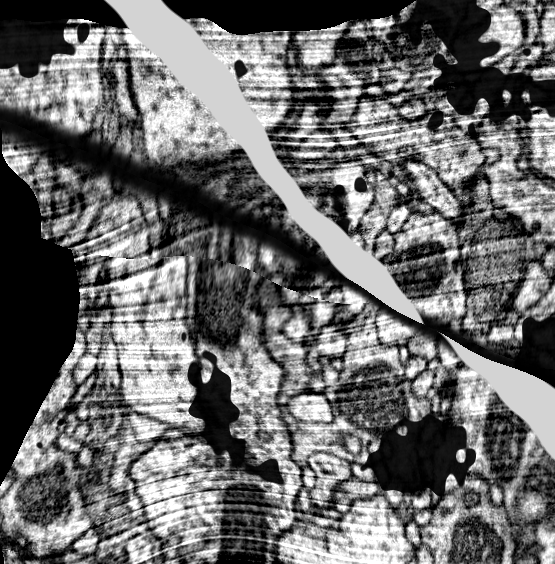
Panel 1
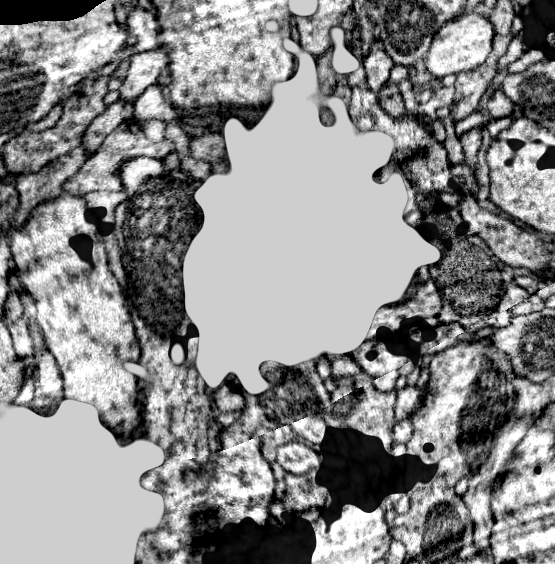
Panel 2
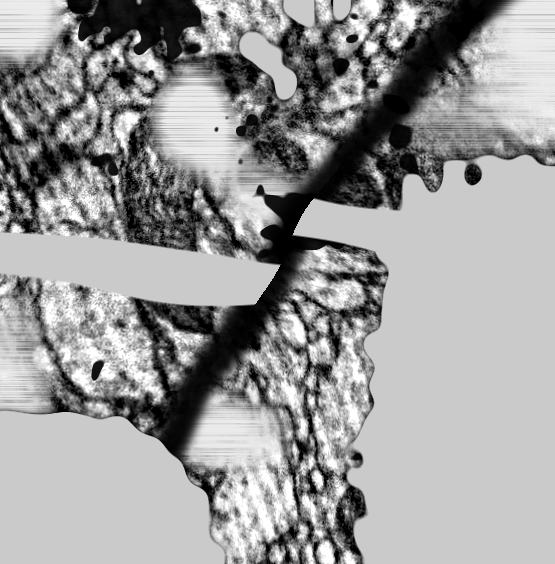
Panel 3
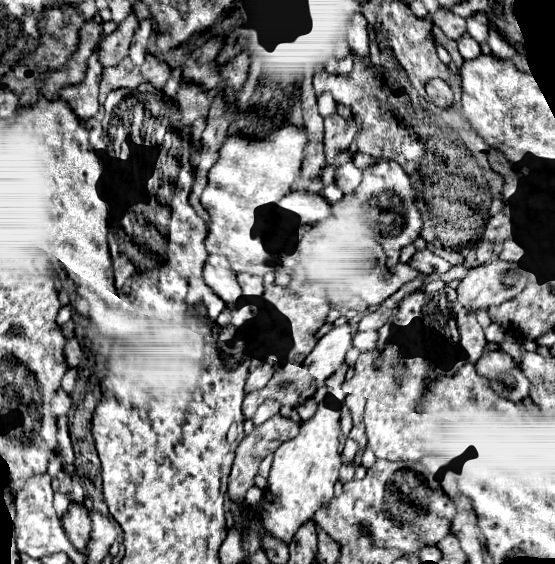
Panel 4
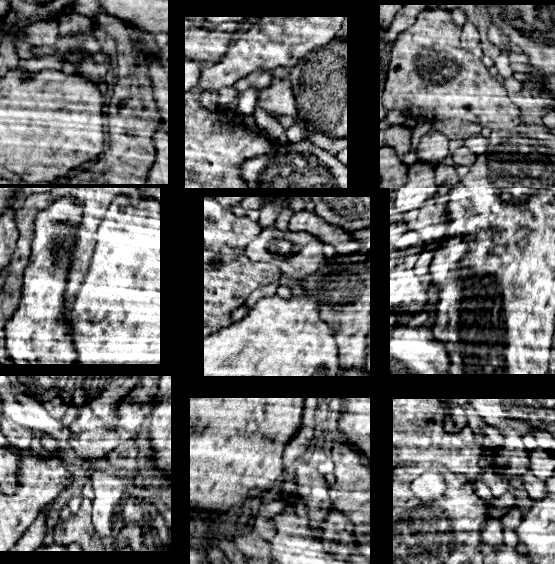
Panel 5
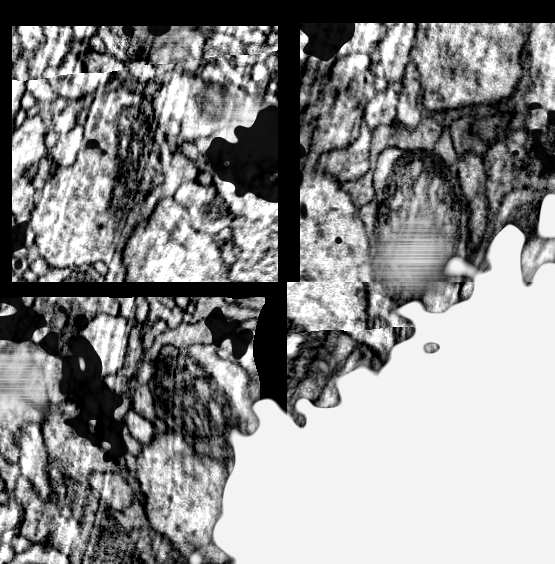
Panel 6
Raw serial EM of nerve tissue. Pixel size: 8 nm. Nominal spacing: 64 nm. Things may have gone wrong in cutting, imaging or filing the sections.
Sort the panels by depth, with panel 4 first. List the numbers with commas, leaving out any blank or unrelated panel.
4, 6, 3, 2, 1, 5

